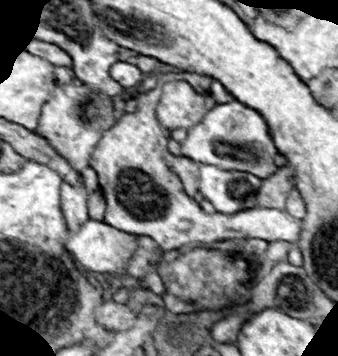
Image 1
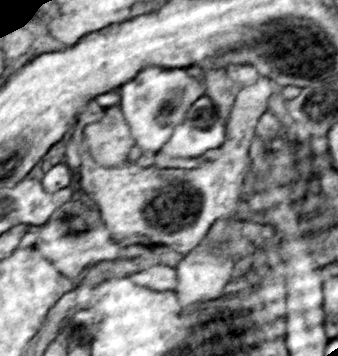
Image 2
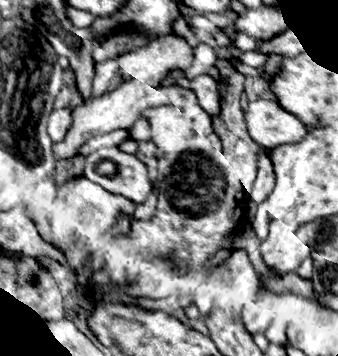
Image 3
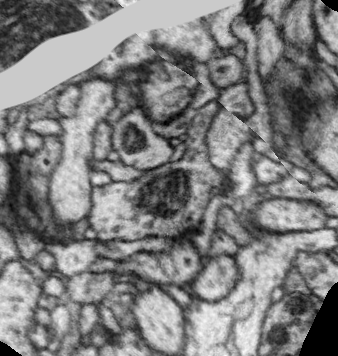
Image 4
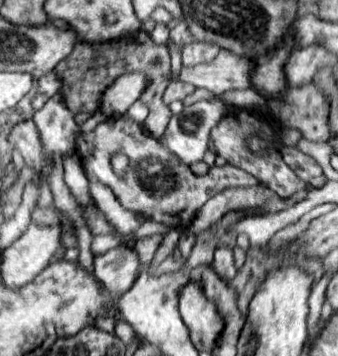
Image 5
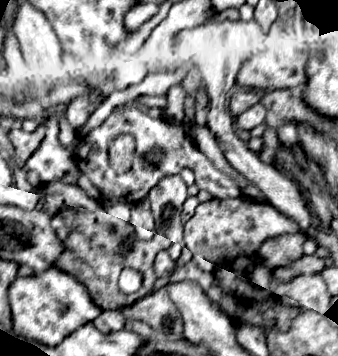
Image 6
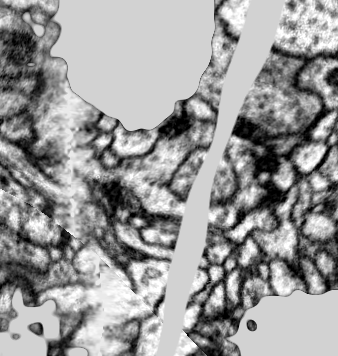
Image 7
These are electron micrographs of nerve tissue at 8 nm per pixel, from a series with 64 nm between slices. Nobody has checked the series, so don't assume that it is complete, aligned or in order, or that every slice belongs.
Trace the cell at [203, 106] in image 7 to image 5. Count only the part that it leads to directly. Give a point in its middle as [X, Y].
[138, 110]

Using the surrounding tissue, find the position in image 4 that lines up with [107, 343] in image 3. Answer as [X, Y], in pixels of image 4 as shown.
[301, 74]

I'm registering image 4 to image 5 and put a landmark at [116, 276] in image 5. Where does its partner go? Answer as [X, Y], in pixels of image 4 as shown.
[232, 278]

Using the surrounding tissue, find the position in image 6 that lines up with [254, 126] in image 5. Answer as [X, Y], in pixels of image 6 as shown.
[216, 253]

